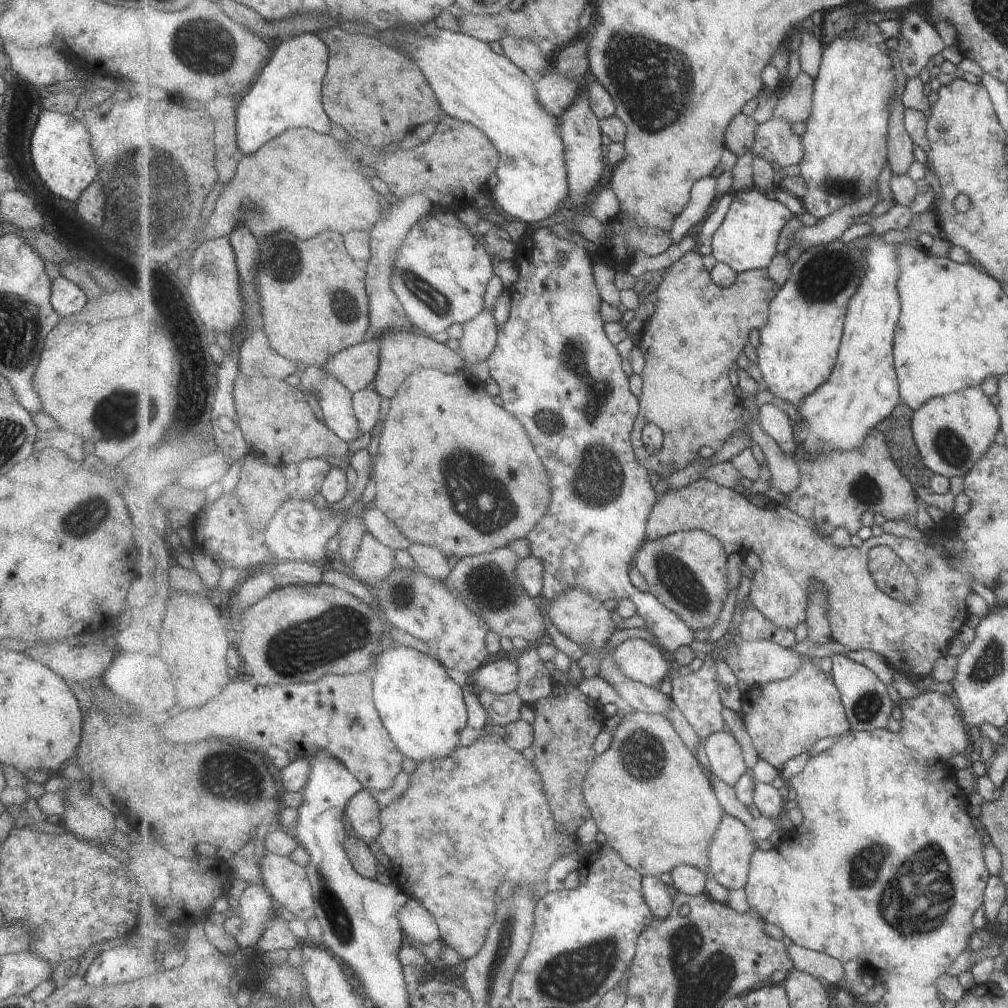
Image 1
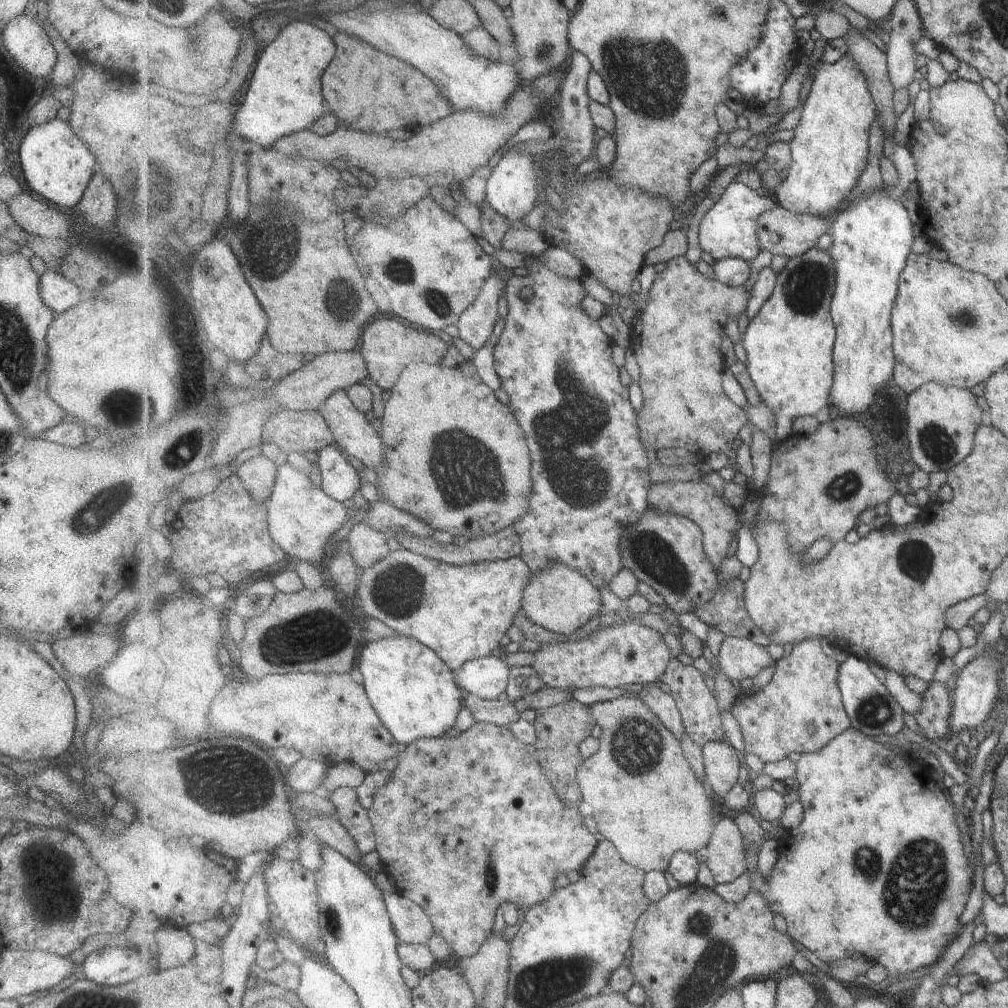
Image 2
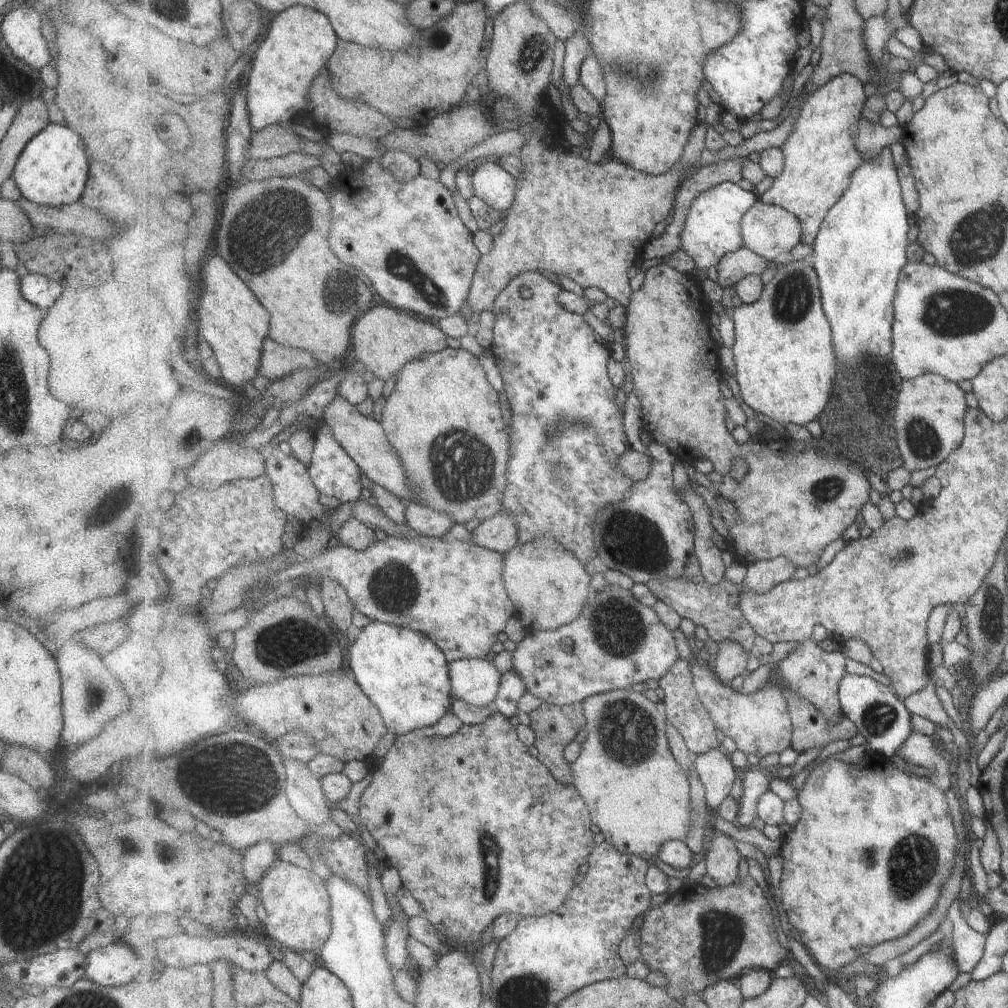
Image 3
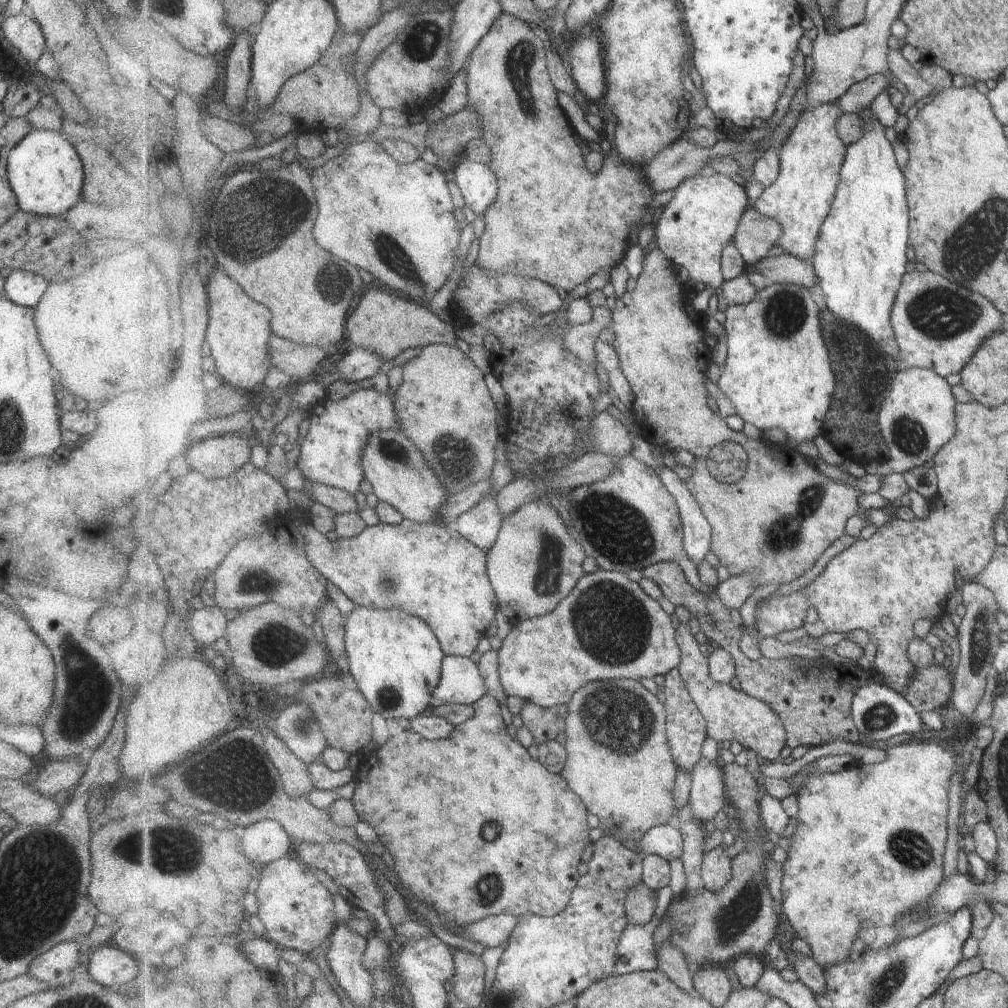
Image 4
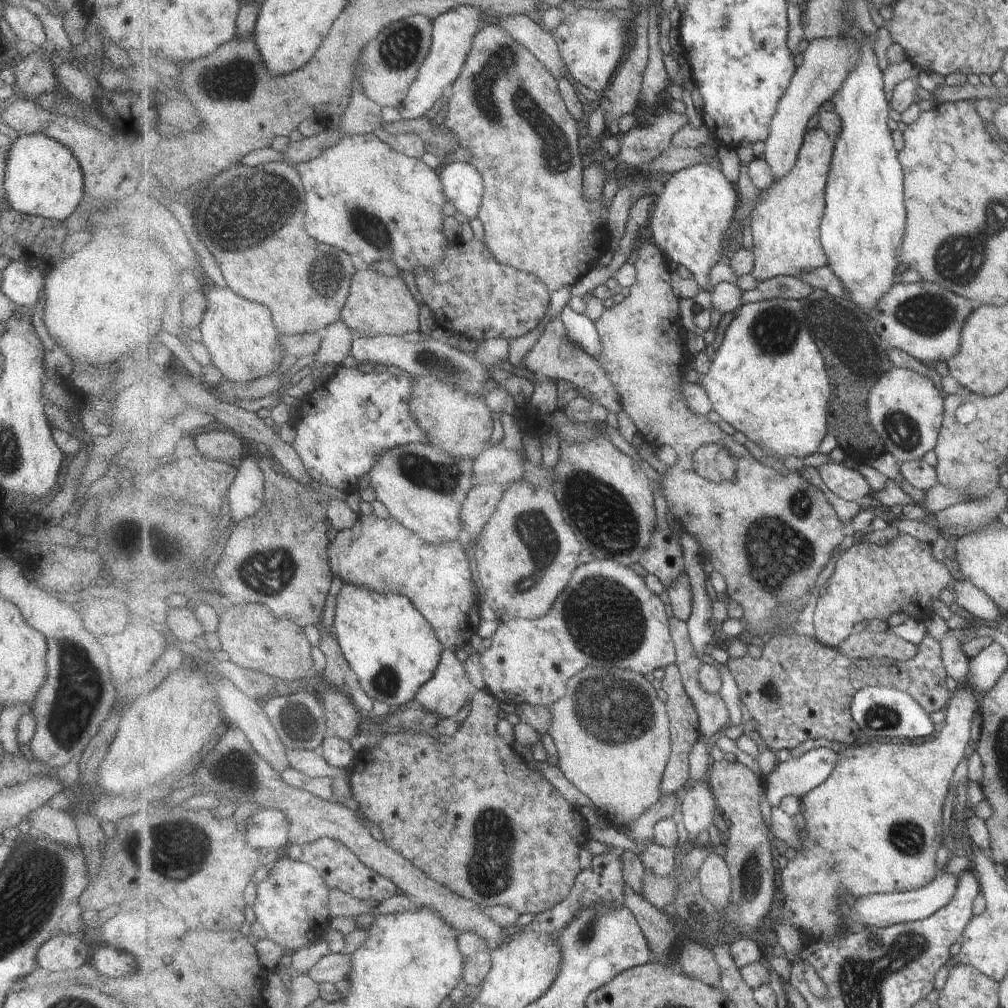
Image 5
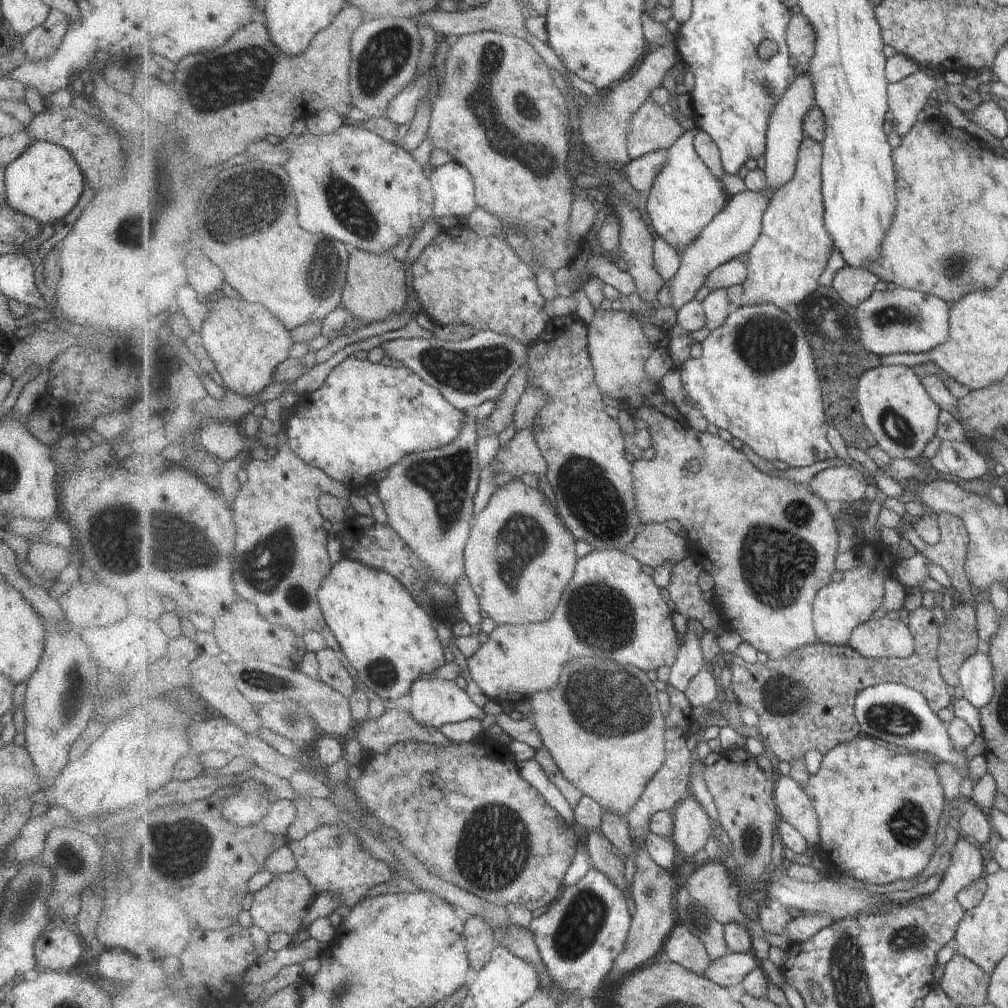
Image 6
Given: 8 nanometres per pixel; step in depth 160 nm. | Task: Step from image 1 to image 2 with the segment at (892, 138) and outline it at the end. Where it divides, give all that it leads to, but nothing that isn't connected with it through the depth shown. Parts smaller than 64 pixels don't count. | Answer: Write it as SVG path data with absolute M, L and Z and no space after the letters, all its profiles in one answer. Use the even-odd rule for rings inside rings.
M852 27L852 31L842 37L846 39L847 56L851 57L866 75L866 81L870 87L876 104L876 110L880 113L880 120L884 124L886 136L893 136L897 130L898 114L894 109L894 89L890 79L888 56L884 54L861 34L862 30Z

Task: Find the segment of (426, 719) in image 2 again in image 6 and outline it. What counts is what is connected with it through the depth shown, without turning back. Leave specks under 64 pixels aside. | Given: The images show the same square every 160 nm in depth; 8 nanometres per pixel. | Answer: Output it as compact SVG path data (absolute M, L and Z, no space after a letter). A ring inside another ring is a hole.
M342 556L323 581L318 601L326 615L328 628L335 636L344 656L358 673L359 679L382 700L397 700L410 692L414 682L425 675L433 675L445 666L445 648L435 631L430 613L423 610L410 591L392 574L365 566L359 561Z

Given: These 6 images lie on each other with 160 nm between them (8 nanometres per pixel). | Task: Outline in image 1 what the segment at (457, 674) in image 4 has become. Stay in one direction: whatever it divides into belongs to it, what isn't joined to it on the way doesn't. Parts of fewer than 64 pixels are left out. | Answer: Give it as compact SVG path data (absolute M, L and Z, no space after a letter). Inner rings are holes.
M493 658L493 664L479 670L479 684L494 693L506 695L518 690L520 670L516 661Z

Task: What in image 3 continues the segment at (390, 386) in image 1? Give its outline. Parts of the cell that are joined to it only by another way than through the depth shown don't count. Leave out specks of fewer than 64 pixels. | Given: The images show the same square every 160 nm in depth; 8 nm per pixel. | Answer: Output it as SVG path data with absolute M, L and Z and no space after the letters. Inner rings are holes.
M385 303L383 306L373 307L355 323L352 344L359 365L363 365L383 382L399 374L408 362L419 359L421 354L440 353L451 346L449 337L436 323L423 322L417 316L411 316L408 311Z

